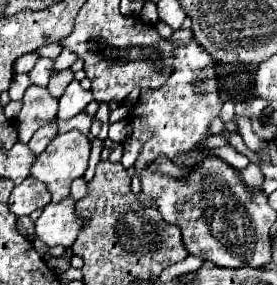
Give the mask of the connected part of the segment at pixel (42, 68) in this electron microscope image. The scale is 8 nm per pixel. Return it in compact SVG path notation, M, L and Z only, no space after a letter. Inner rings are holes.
M39 58L35 68L29 72L29 78L37 86L47 86L51 74L53 74L53 60L51 58Z

